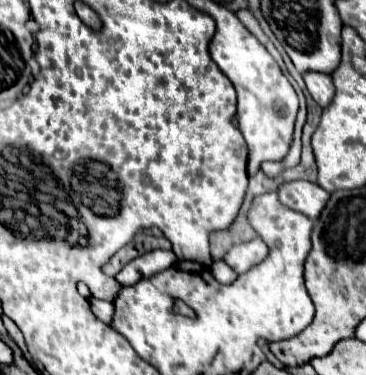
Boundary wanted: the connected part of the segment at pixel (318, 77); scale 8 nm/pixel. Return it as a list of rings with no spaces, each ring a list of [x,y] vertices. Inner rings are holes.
[[[305,73],[303,81],[305,81],[307,91],[311,93],[313,101],[319,103],[319,107],[325,109],[333,101],[335,87],[333,87],[331,75],[325,75],[325,73]]]

